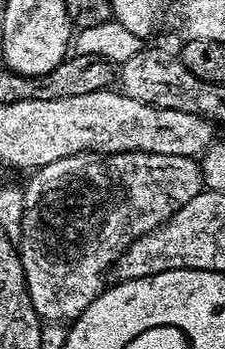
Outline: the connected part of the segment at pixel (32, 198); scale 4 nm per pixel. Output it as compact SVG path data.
M89 152L89 162L77 162L77 160L55 160L46 166L38 166L32 171L33 174L23 186L23 201L25 211L21 217L21 237L19 239L19 253L23 272L25 273L25 287L29 293L29 302L35 308L37 315L49 324L69 324L77 318L85 309L87 304L91 304L101 295L101 291L107 285L106 274L112 271L117 257L127 249L132 242L139 236L154 230L156 226L162 226L169 217L187 200L191 200L195 195L200 194L203 189L201 180L201 167L197 158L188 158L187 156L163 156L155 152L123 152L122 154L102 154L100 152Z

